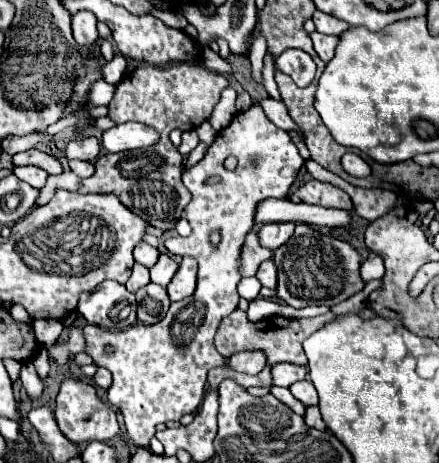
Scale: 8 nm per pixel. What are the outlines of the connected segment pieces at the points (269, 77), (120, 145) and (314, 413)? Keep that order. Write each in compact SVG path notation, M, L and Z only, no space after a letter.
M269 51L264 56L264 66L262 70L262 80L266 91L269 95L281 101L280 93L278 91L277 83L274 79L274 62Z
M120 123L102 133L102 147L108 153L128 151L128 149L146 149L158 141L158 133L142 123Z
M306 407L306 413L304 413L304 421L308 427L314 427L318 431L324 431L326 425L322 421L322 415L320 415L320 409L318 407Z

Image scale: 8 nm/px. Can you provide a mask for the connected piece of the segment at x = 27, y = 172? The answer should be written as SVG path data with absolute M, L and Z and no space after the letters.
M32 165L14 167L14 175L20 177L20 181L26 181L26 183L30 183L36 189L42 189L46 185L46 177L48 177L48 173L44 173L44 169L32 167Z

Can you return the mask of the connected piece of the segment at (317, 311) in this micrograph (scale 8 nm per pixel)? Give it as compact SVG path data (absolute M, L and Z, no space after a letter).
M254 299L250 301L250 307L248 307L248 319L254 319L254 321L260 321L260 319L266 319L266 317L272 317L272 315L282 315L282 317L314 317L314 315L322 315L322 313L328 313L330 307L308 307L308 309L292 309L290 305L282 305L282 303L276 303L274 299Z

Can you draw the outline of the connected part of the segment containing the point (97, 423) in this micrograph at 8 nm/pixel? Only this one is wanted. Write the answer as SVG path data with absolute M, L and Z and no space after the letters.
M64 379L60 385L60 393L56 397L56 421L60 431L74 443L90 443L90 441L110 441L118 435L118 421L116 411L112 407L106 407L98 395L96 389L90 383L84 383L80 379Z

